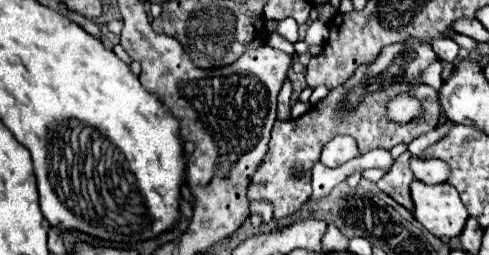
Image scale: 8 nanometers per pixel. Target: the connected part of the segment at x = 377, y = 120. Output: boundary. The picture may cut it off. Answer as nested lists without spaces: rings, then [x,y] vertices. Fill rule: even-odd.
[[[418,40],[386,46],[372,66],[358,68],[348,82],[344,82],[336,90],[330,90],[328,96],[318,104],[314,104],[304,116],[296,120],[276,120],[272,128],[268,152],[260,168],[254,172],[252,184],[248,186],[248,200],[272,204],[274,220],[294,214],[308,200],[312,192],[310,188],[312,166],[320,160],[320,152],[324,144],[338,134],[352,136],[358,142],[360,152],[364,154],[372,148],[390,150],[400,142],[412,142],[420,134],[434,130],[440,120],[438,92],[422,82],[412,84],[412,80],[422,76],[422,72],[436,60],[438,56],[434,54],[432,46]],[[400,94],[408,94],[416,98],[424,110],[418,118],[410,120],[408,124],[396,124],[388,120],[388,100]]]

